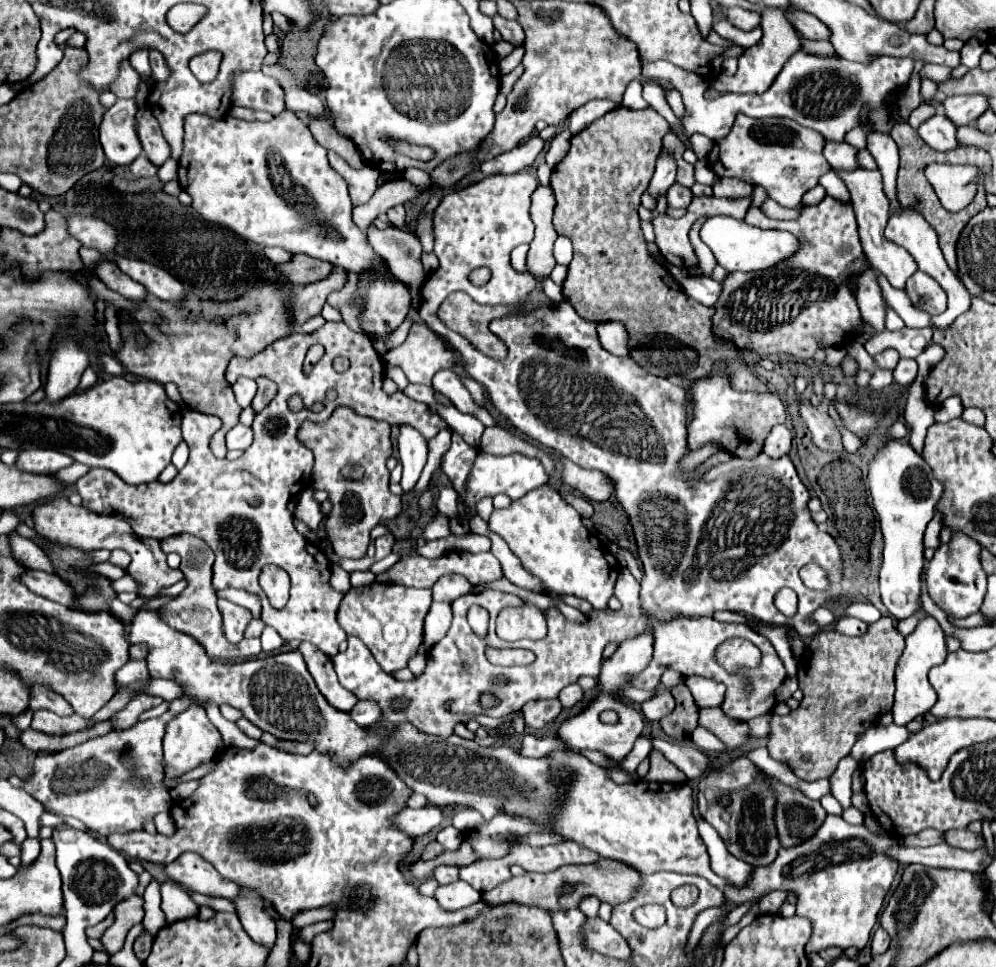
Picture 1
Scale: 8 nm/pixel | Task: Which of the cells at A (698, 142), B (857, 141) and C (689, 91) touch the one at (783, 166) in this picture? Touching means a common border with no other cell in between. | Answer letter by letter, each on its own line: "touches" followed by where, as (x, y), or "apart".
A: touches (710, 150)
B: apart
C: touches (769, 117)

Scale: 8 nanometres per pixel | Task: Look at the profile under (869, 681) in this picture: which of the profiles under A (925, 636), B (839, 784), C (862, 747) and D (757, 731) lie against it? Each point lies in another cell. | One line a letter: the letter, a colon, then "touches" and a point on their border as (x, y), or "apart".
A: touches (894, 674)
B: touches (836, 765)
C: touches (860, 736)
D: touches (769, 723)

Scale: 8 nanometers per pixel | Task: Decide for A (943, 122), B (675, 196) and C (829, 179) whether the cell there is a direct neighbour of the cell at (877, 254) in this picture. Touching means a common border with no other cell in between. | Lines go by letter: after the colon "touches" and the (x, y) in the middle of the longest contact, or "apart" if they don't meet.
A: apart
B: apart
C: touches (844, 185)

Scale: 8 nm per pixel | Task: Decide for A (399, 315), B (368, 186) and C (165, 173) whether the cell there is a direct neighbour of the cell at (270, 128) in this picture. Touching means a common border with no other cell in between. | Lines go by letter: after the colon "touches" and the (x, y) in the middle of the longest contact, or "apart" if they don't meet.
A: touches (369, 270)
B: touches (341, 176)
C: touches (177, 168)

